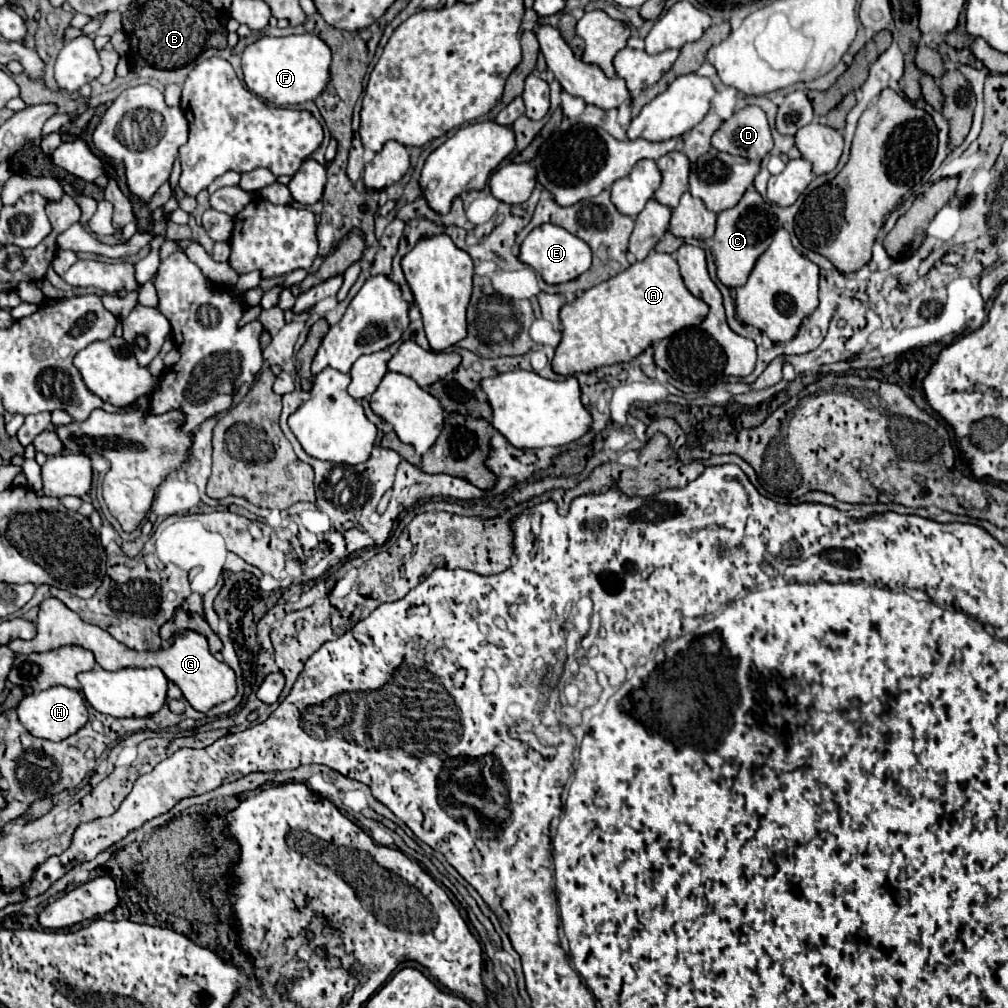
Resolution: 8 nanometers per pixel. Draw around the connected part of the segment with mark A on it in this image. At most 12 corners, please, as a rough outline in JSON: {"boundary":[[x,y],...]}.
{"boundary":[[671,254],[561,308],[561,376],[631,362],[709,306]]}

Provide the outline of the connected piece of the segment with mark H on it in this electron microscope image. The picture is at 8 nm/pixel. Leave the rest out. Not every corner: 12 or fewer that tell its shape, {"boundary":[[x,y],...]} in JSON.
{"boundary":[[53,686],[17,706],[33,736],[61,742],[89,720],[81,692]]}

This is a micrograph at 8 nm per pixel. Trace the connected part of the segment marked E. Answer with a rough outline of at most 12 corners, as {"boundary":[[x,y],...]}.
{"boundary":[[555,224],[535,228],[519,260],[547,284],[575,280],[591,248]]}

